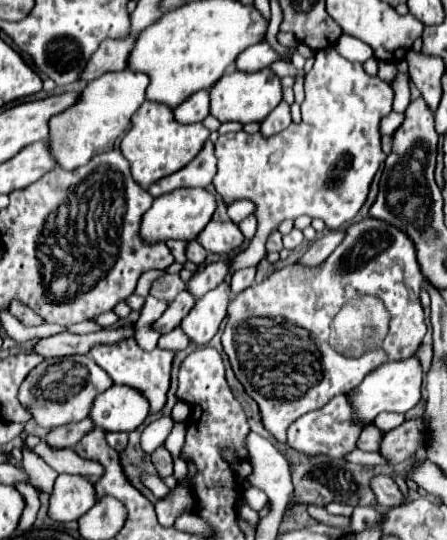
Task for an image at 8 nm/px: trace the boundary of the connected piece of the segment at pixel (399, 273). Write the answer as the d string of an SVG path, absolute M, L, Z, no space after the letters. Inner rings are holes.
M363 219L361 223L349 225L345 231L345 239L339 247L319 265L319 267L299 267L297 263L287 265L281 271L275 271L265 281L251 285L243 293L239 293L227 307L227 327L221 335L223 351L229 357L229 363L235 371L235 377L245 387L247 395L259 405L263 427L271 433L271 437L285 445L287 443L287 427L299 419L301 415L323 407L335 395L351 391L351 387L359 385L365 375L387 361L403 361L415 355L427 327L423 321L423 307L419 303L419 289L423 285L423 275L419 265L415 263L415 247L407 237L377 219ZM359 295L375 295L385 303L385 309L391 315L389 333L383 339L379 349L367 351L361 357L343 357L329 345L329 325L337 311L351 299Z

